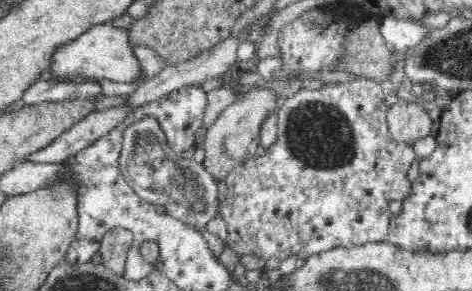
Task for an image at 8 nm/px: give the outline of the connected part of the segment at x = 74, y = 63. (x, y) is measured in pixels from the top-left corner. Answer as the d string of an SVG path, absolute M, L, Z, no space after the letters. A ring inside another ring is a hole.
M108 21L93 24L77 37L61 42L51 50L51 57L47 59L47 71L55 75L56 81L72 81L76 77L85 77L96 81L109 79L131 83L139 77L139 63L131 52L129 42L124 28L115 27Z

